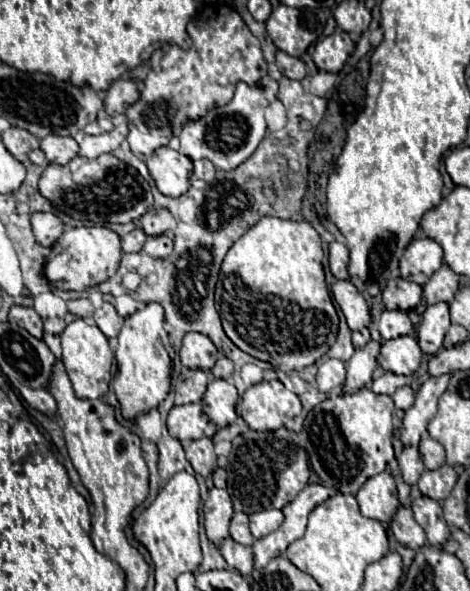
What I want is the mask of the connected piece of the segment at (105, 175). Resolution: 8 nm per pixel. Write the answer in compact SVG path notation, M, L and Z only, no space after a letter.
M107 153L97 159L75 157L67 165L49 163L39 179L39 193L51 205L79 221L93 223L129 223L137 221L153 207L153 195L147 181L127 163Z

